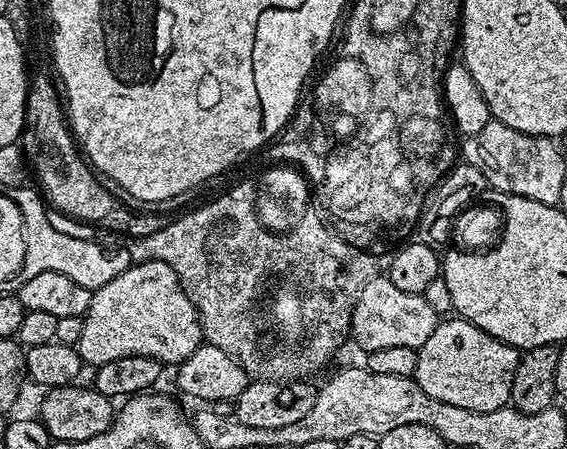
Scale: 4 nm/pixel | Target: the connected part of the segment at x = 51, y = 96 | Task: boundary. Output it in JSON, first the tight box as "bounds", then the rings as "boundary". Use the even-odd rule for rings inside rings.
{"bounds":[20,74,167,238],"boundary":[[[38,74],[35,78],[33,75],[29,79],[26,91],[26,125],[20,139],[32,167],[33,177],[34,174],[38,177],[37,185],[45,201],[54,210],[56,208],[60,213],[67,214],[78,222],[87,222],[90,226],[103,226],[114,234],[139,238],[152,236],[152,232],[160,231],[160,228],[164,228],[167,224],[167,215],[133,214],[121,202],[123,199],[109,185],[100,181],[99,175],[92,169],[89,161],[80,153],[80,147],[68,125],[68,114],[64,109],[59,87],[55,79],[51,78],[46,74]]]}

